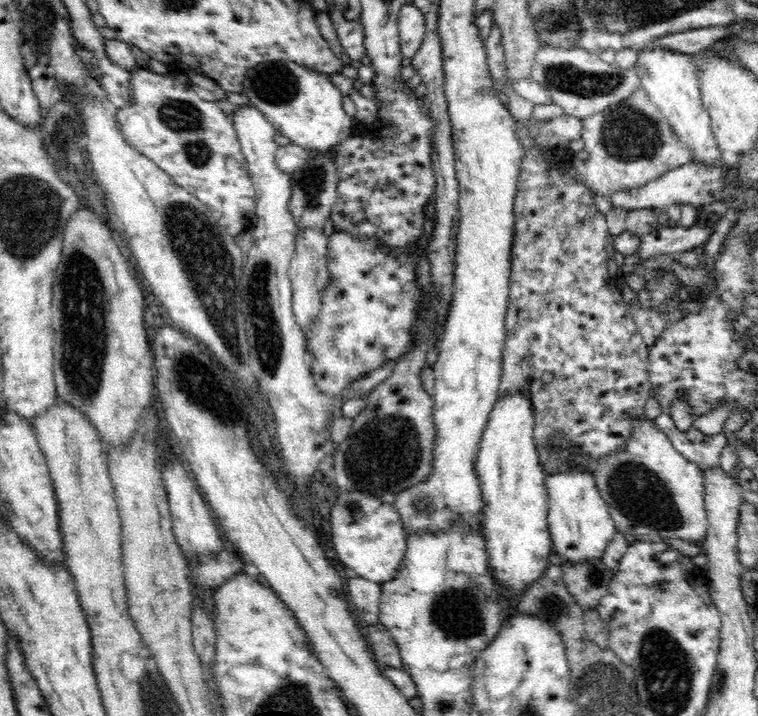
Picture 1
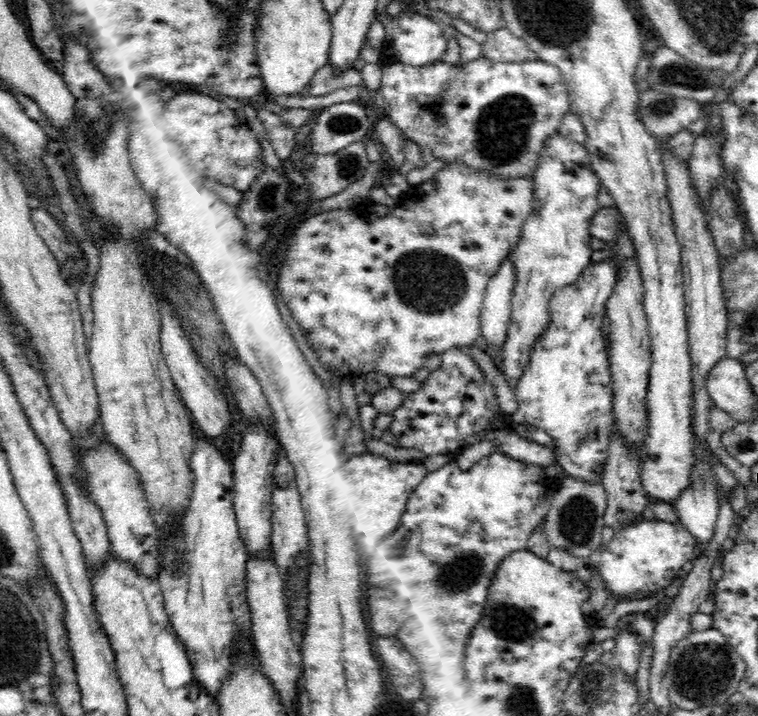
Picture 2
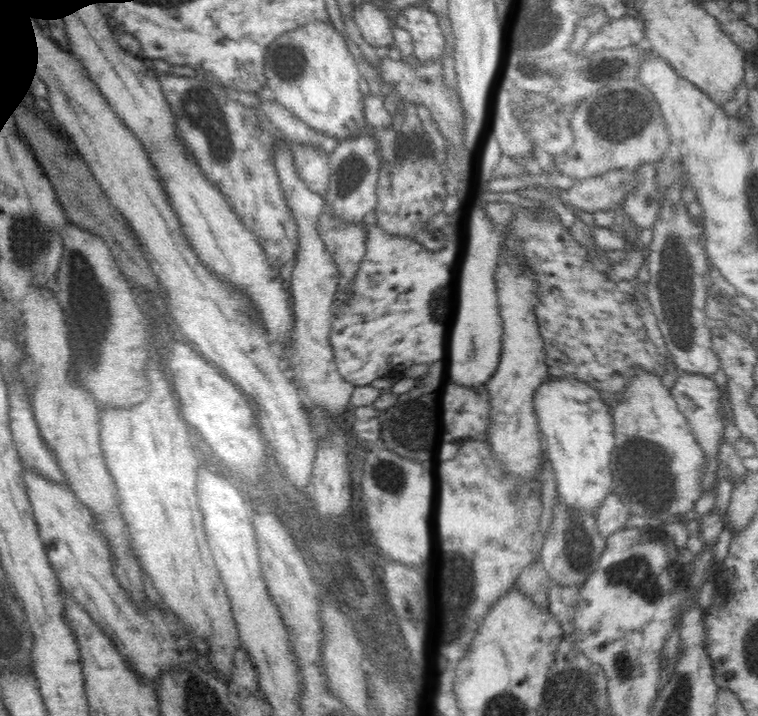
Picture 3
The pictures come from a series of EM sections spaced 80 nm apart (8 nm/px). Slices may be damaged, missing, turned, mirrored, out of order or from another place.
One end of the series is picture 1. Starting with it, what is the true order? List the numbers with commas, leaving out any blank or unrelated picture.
1, 3, 2

